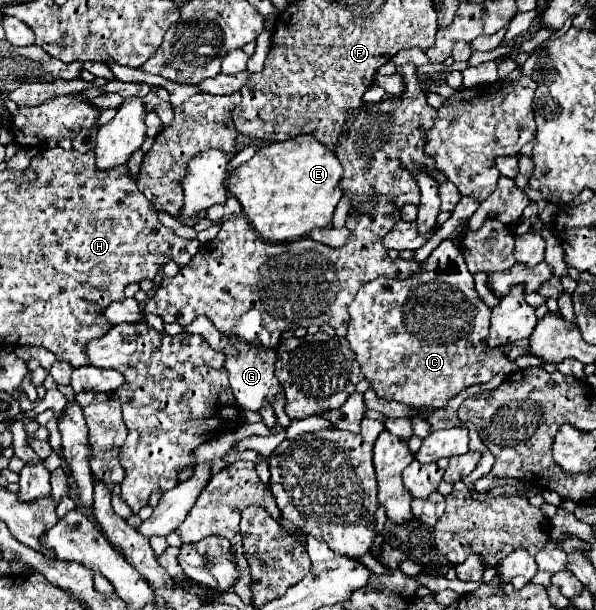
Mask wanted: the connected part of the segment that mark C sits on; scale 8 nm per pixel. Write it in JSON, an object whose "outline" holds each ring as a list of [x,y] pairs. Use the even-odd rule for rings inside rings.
{"outline":[[[449,238],[443,240],[421,266],[421,274],[407,280],[377,278],[363,286],[349,306],[351,320],[347,340],[357,356],[357,362],[361,364],[363,376],[371,382],[379,398],[403,402],[411,408],[443,408],[447,400],[459,394],[463,388],[489,382],[513,362],[505,356],[503,348],[487,346],[491,308],[479,300],[473,274],[465,266],[459,244]]]}

